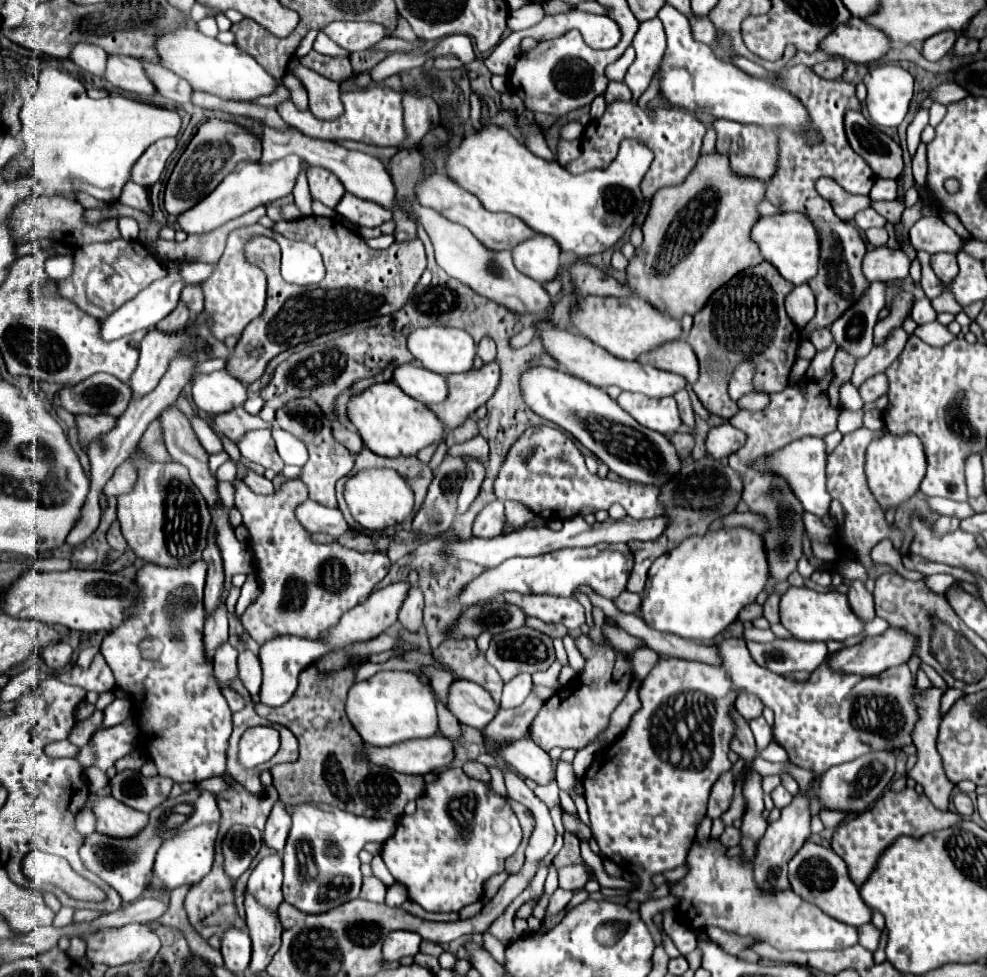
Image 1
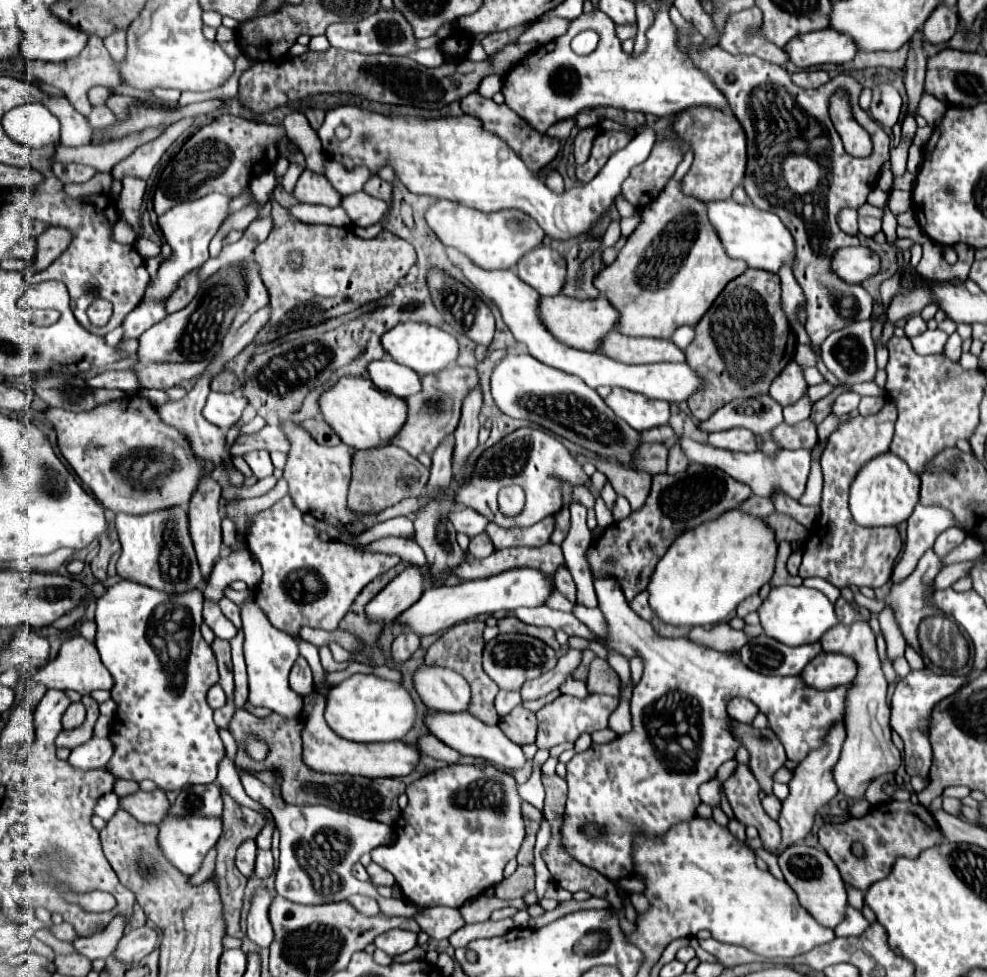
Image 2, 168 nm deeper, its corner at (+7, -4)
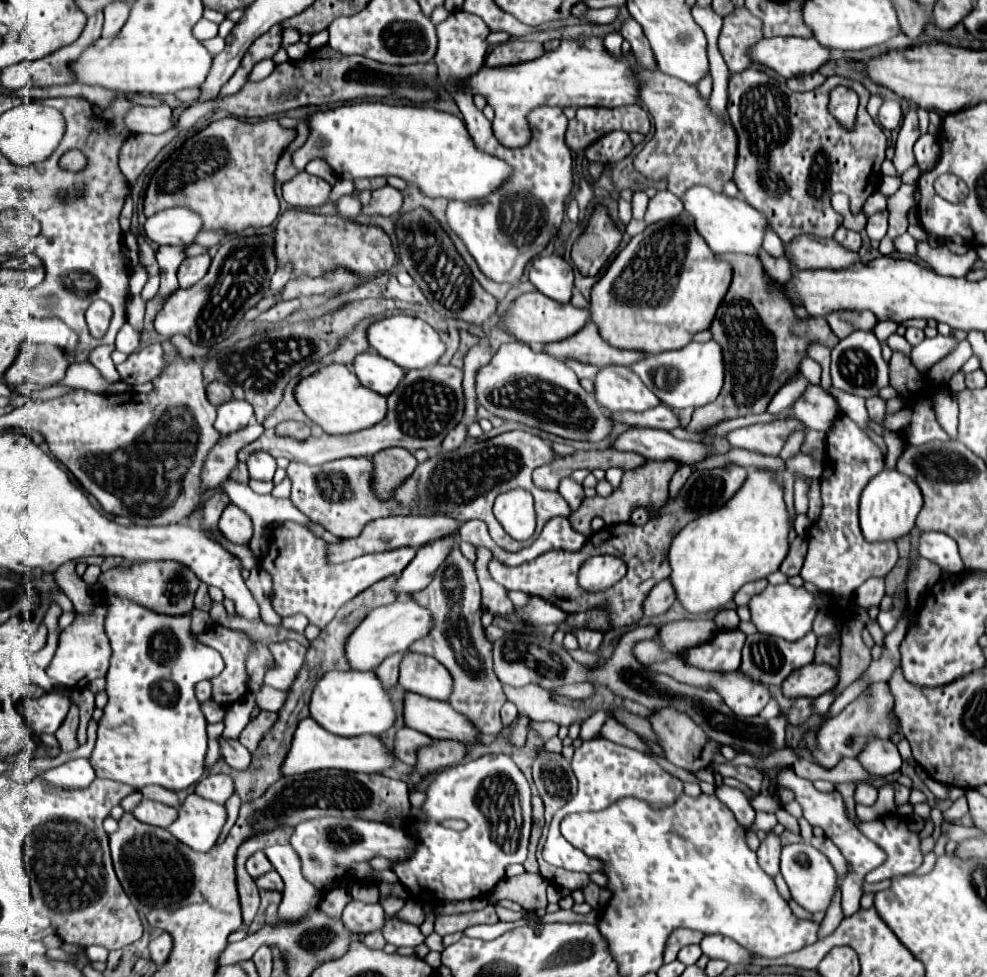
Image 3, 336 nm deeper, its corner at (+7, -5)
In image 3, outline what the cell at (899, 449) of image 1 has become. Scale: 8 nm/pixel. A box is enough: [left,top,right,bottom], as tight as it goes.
[859,468,923,542]

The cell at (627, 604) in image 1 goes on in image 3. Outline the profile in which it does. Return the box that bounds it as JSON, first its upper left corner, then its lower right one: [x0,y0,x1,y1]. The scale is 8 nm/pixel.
[643,580,675,618]

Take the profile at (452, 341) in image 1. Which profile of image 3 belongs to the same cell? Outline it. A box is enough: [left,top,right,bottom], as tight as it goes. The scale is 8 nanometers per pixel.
[367,314,445,370]

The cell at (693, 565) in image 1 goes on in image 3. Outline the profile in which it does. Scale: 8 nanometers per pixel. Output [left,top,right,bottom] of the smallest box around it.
[671,470,789,616]

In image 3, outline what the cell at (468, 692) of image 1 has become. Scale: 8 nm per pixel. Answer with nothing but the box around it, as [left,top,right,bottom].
[399,654,453,700]

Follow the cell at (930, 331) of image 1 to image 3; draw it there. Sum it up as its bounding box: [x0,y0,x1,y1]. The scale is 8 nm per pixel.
[913,336,953,370]

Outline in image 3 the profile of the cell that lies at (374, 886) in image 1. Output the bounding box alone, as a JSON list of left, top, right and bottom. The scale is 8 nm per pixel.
[343,900,385,934]

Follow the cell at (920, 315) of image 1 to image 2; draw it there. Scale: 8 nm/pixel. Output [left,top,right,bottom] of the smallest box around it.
[905,315,927,337]

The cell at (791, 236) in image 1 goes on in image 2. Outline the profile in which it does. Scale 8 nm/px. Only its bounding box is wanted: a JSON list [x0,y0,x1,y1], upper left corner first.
[707,199,795,273]

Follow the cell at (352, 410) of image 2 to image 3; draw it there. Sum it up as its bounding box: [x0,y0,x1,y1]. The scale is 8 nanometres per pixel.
[295,364,387,434]

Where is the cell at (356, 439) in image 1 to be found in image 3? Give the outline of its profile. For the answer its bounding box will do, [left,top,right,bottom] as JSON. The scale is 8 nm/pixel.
[277,422,313,438]

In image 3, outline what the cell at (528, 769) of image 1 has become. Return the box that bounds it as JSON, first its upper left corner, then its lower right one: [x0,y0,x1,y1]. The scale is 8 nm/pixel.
[405,692,481,744]

